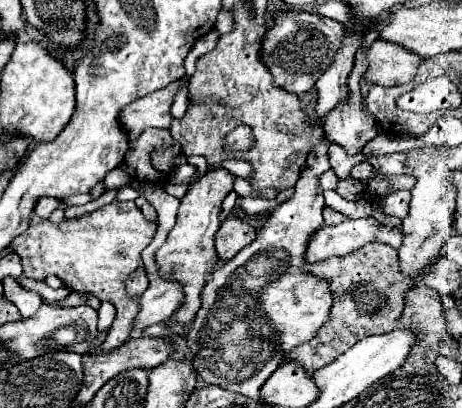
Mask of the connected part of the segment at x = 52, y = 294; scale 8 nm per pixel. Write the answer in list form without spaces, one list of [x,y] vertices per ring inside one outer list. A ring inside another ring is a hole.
[[[20,276],[17,280],[22,287],[31,291],[36,291],[42,298],[50,302],[62,300],[69,294],[66,287],[52,289],[43,281],[34,281],[33,279],[28,279],[24,276]]]

